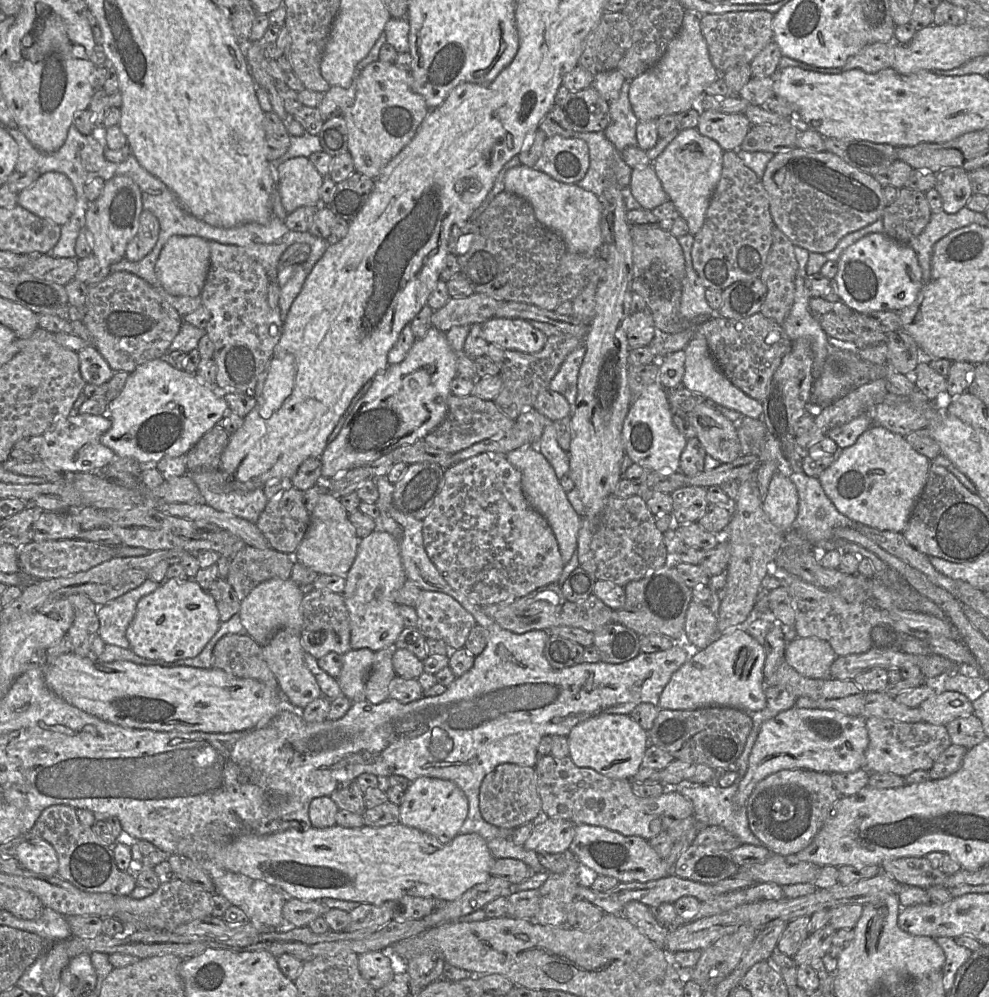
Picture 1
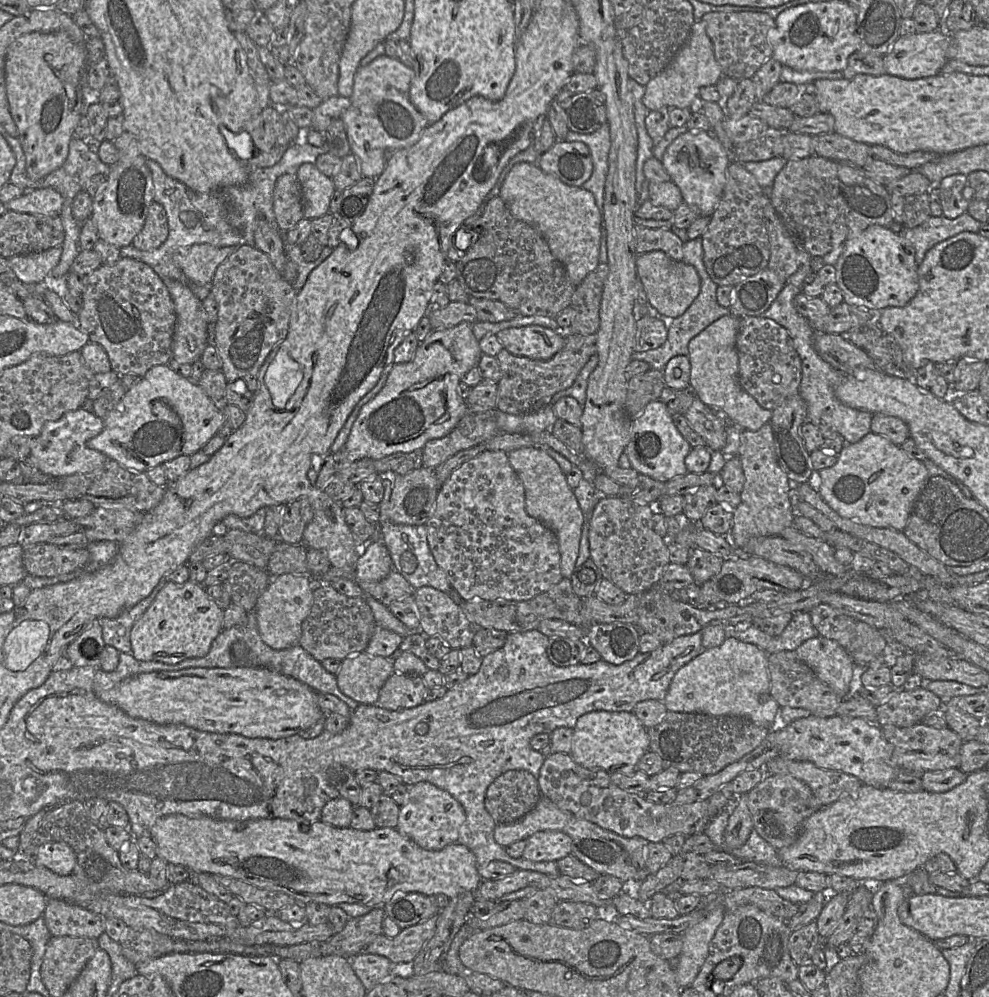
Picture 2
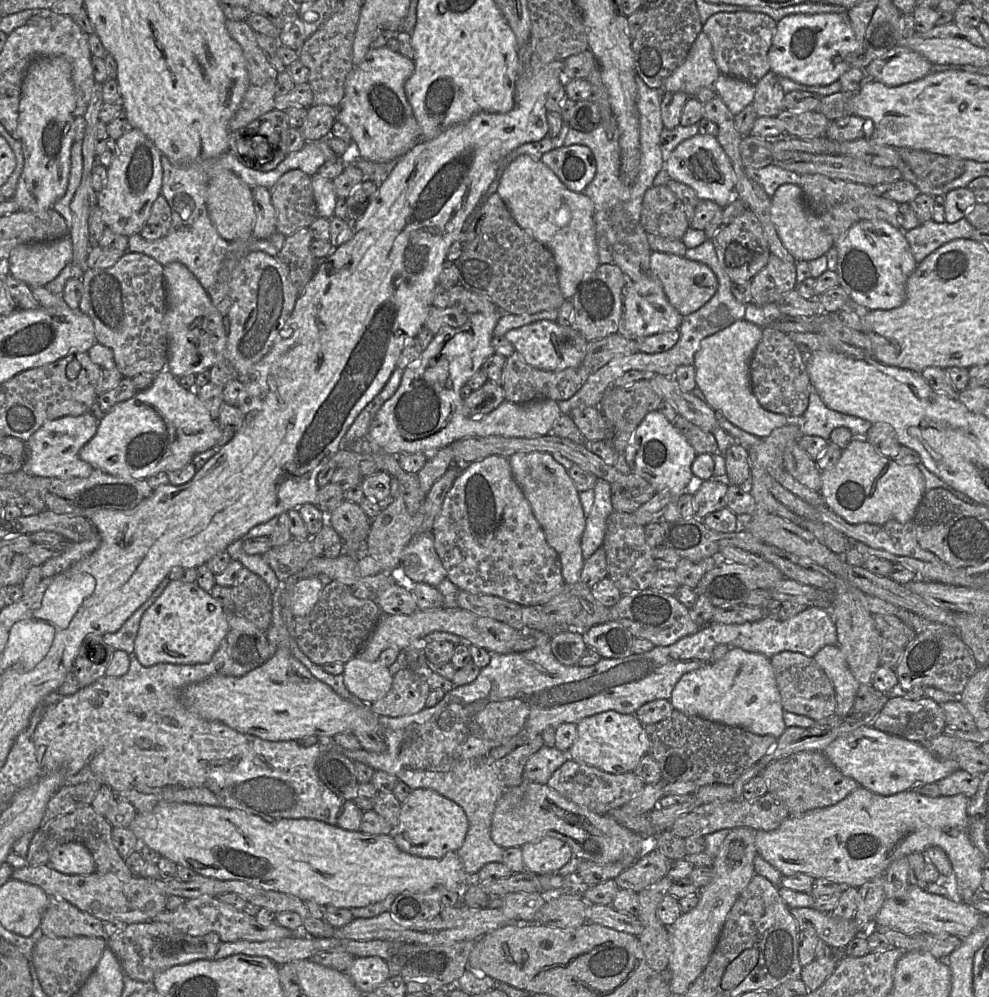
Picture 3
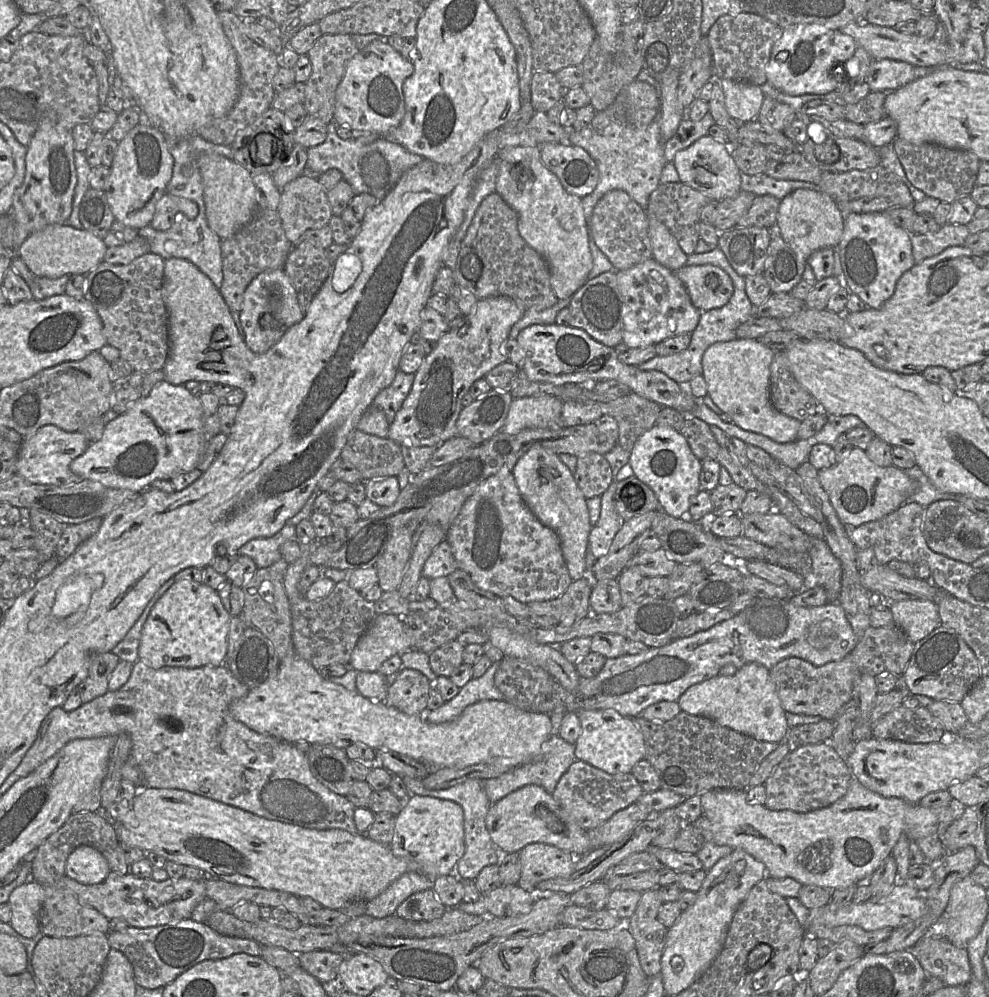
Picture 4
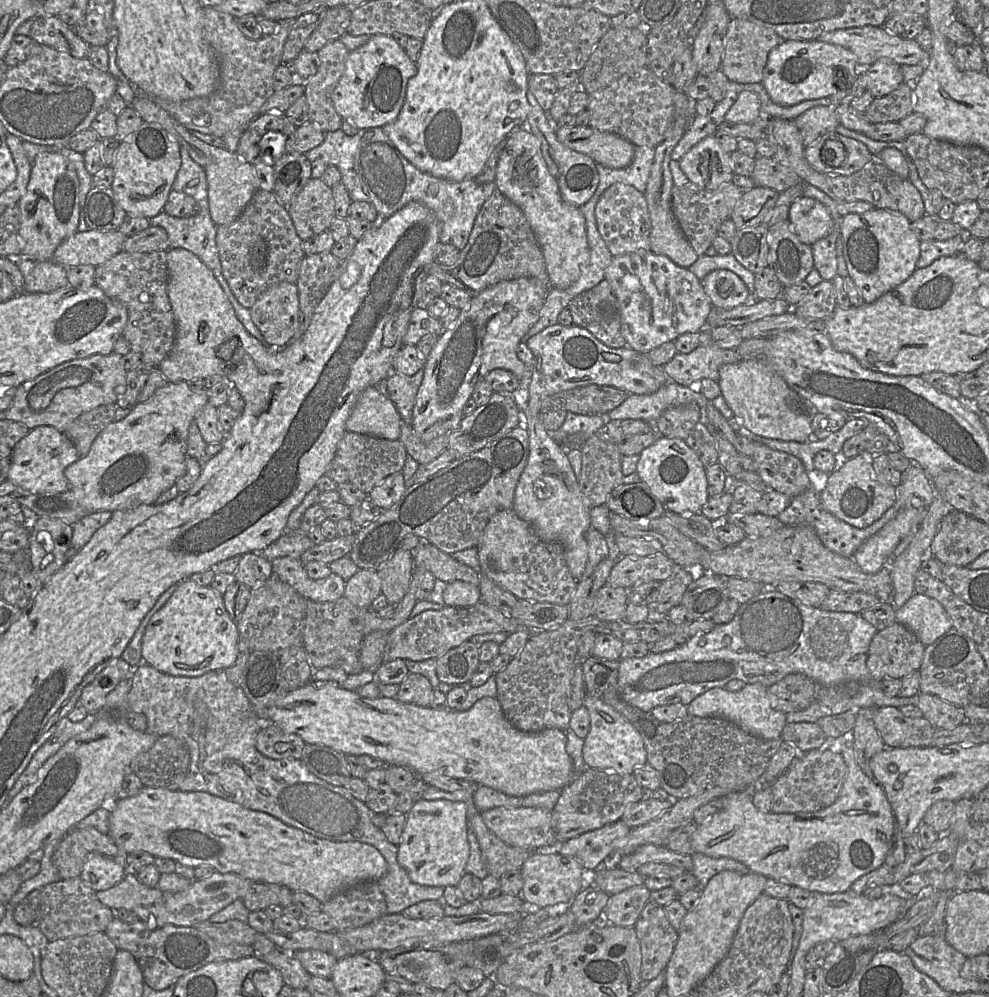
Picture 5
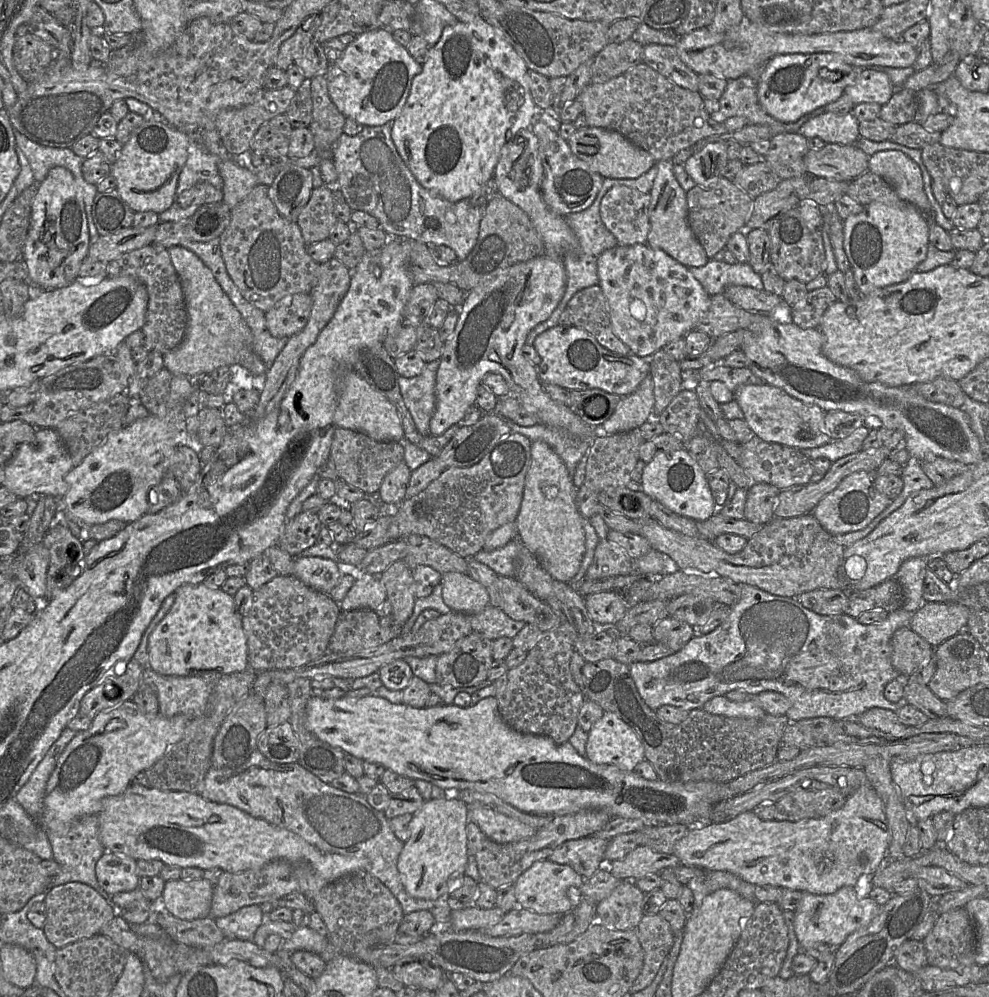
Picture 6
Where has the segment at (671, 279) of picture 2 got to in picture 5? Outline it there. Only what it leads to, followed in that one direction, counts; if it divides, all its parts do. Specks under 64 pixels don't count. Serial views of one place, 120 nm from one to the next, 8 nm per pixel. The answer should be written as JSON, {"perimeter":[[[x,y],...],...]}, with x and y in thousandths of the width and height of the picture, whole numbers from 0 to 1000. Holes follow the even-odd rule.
{"perimeter":[[[722,271],[709,284],[722,308],[740,310],[753,305],[757,299],[755,287],[738,271]]]}

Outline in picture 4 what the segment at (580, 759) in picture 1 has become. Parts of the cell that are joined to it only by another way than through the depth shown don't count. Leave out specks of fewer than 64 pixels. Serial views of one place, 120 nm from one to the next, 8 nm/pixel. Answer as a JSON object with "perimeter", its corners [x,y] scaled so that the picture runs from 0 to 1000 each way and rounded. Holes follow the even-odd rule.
{"perimeter":[[[620,710],[607,712],[586,711],[583,714],[587,736],[581,745],[583,762],[590,763],[616,776],[637,775],[653,758],[651,739],[642,723]]]}

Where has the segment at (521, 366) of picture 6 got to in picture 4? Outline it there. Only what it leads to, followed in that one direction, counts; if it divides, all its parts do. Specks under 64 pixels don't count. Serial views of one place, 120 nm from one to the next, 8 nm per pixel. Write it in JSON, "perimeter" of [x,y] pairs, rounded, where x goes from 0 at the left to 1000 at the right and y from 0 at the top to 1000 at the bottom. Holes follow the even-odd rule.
{"perimeter":[[[513,297],[485,300],[477,313],[469,319],[468,325],[455,329],[449,334],[442,341],[441,348],[430,357],[427,366],[420,374],[414,395],[393,427],[392,439],[404,447],[427,448],[445,447],[463,437],[462,421],[468,409],[467,399],[480,382],[490,379],[499,368],[515,362],[511,345],[518,327],[528,319],[530,313]]]}

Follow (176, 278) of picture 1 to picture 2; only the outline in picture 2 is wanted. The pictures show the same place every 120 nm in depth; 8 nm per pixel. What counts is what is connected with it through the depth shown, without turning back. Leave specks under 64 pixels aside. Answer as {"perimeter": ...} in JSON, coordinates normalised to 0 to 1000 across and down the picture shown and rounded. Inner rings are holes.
{"perimeter":[[[196,245],[180,250],[175,256],[176,265],[195,284],[213,285],[220,267],[242,247],[217,248],[212,245]]]}

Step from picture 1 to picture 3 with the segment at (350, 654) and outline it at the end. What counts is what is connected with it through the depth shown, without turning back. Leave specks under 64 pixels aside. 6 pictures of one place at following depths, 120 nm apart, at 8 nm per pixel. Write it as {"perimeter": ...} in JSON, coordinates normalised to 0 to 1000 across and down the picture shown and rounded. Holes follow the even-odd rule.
{"perimeter":[[[362,658],[348,666],[348,686],[355,696],[369,705],[386,701],[396,689],[397,677],[382,662],[373,664]]]}

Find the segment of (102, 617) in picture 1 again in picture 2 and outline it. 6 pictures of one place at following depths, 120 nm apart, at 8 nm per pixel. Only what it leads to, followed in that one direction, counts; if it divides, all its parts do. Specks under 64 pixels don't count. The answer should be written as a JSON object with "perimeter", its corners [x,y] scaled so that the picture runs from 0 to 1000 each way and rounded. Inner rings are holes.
{"perimeter":[[[166,579],[153,596],[140,604],[133,610],[123,614],[117,620],[102,620],[103,636],[107,647],[114,648],[124,655],[132,655],[132,632],[150,609],[155,605],[160,595],[167,589],[170,582]]]}

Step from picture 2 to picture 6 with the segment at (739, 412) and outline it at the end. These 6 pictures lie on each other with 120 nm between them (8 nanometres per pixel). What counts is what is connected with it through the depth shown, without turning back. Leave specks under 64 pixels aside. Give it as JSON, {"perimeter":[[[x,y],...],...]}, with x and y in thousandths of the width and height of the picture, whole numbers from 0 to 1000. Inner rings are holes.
{"perimeter":[[[756,385],[750,386],[742,393],[742,400],[746,403],[752,414],[752,421],[759,431],[767,439],[775,443],[788,444],[805,450],[824,449],[838,444],[840,440],[834,434],[833,417],[834,412],[828,407],[816,405],[800,396],[795,392],[785,387],[771,385]]]}

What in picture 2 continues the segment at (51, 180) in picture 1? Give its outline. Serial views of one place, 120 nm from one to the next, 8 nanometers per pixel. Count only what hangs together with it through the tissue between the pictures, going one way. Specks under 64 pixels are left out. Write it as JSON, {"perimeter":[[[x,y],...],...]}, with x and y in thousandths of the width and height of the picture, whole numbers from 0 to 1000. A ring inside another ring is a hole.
{"perimeter":[[[48,188],[26,192],[20,198],[3,205],[7,212],[57,218],[61,217],[64,198],[56,190]]]}

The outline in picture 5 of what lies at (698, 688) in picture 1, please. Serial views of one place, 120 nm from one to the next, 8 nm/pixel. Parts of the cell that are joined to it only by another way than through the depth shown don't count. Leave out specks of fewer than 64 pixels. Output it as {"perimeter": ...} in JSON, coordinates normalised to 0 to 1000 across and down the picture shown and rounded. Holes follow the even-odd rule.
{"perimeter":[[[756,685],[749,692],[739,694],[732,689],[719,690],[695,707],[696,716],[707,719],[731,719],[750,732],[765,739],[781,742],[791,738],[796,726],[795,716],[784,709],[777,690],[769,685]]]}

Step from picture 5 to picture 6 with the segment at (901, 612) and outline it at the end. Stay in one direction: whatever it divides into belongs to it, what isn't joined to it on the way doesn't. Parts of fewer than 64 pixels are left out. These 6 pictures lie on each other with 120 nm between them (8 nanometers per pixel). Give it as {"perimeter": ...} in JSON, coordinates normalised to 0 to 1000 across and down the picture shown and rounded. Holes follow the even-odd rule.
{"perimeter":[[[934,604],[923,616],[919,630],[946,650],[977,631],[982,611],[974,606]]]}

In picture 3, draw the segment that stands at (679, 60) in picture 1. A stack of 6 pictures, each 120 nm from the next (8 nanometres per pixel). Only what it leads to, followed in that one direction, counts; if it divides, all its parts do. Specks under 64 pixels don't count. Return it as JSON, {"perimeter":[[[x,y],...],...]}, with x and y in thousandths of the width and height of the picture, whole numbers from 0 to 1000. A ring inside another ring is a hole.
{"perimeter":[[[710,31],[691,64],[671,81],[668,90],[670,93],[692,92],[703,97],[708,88],[721,85],[728,74],[722,60],[719,41]]]}

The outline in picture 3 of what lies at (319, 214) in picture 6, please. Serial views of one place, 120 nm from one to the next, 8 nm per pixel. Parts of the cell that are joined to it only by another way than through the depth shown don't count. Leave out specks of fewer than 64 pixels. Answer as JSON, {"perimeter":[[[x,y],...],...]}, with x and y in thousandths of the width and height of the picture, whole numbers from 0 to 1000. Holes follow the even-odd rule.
{"perimeter":[[[305,171],[290,172],[273,192],[280,215],[280,233],[287,237],[312,229],[322,218],[314,177]]]}

